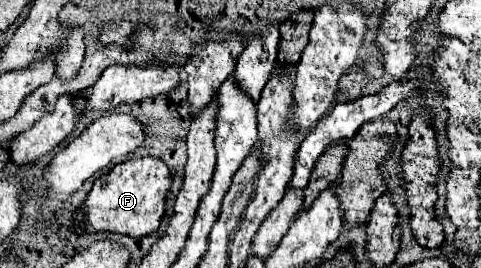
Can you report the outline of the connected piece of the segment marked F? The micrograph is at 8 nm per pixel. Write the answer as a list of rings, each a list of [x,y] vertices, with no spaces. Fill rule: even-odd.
[[[137,158],[117,164],[111,172],[99,176],[87,194],[85,202],[73,214],[73,226],[79,234],[93,232],[117,232],[133,238],[155,232],[163,218],[165,196],[171,186],[169,170],[165,162],[155,158]]]

